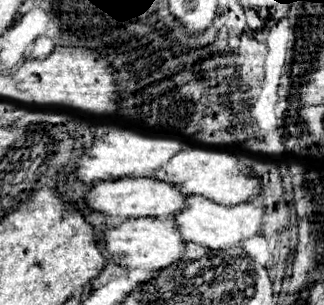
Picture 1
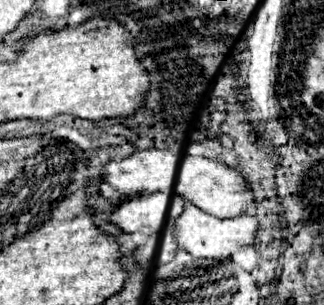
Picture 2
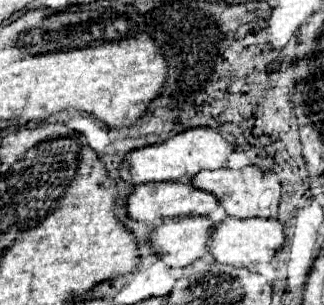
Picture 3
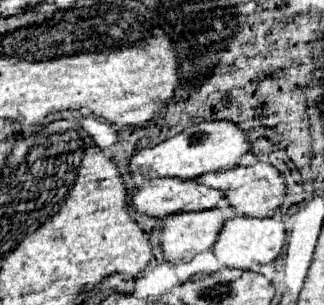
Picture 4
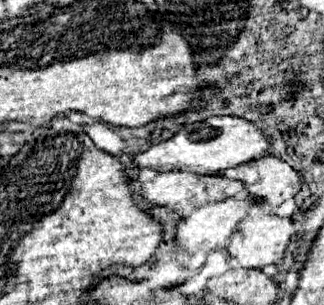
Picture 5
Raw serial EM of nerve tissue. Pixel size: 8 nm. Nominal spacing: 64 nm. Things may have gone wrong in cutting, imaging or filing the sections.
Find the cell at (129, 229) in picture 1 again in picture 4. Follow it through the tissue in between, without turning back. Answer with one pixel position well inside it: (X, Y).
(182, 237)

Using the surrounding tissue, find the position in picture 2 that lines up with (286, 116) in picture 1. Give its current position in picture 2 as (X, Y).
(277, 93)

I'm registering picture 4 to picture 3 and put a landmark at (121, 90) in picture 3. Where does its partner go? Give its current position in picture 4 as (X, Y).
(124, 90)

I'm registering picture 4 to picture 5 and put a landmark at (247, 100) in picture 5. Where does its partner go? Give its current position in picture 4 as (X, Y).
(248, 97)

